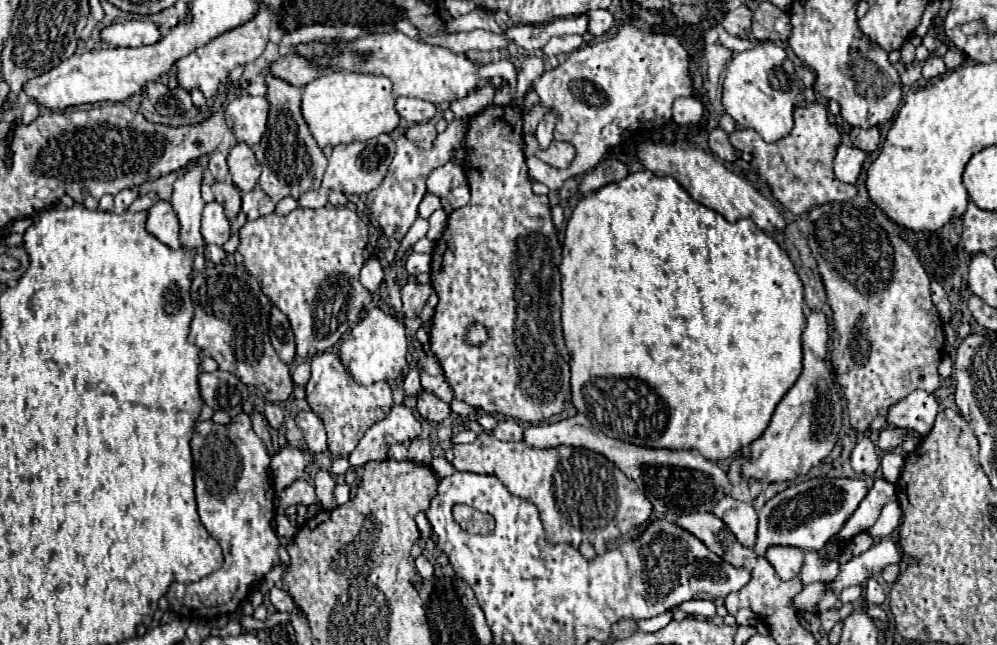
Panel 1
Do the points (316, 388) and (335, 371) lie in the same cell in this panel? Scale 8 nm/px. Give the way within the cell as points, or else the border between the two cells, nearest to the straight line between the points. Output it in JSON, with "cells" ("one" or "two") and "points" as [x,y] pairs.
{"cells":"one","points":[[327,382]]}

